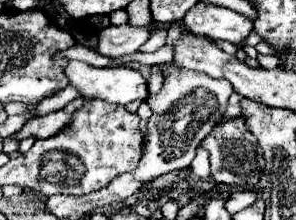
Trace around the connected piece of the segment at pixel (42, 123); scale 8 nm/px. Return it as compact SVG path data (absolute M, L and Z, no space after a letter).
M77 97L59 111L47 113L37 119L29 119L29 123L25 123L25 127L21 127L21 131L17 131L17 139L19 141L23 141L27 137L47 139L47 137L57 135L57 131L61 131L61 127L65 127L65 123L69 123L69 119L73 119L73 111L77 111L77 107L81 107L81 103L83 103L83 99Z

